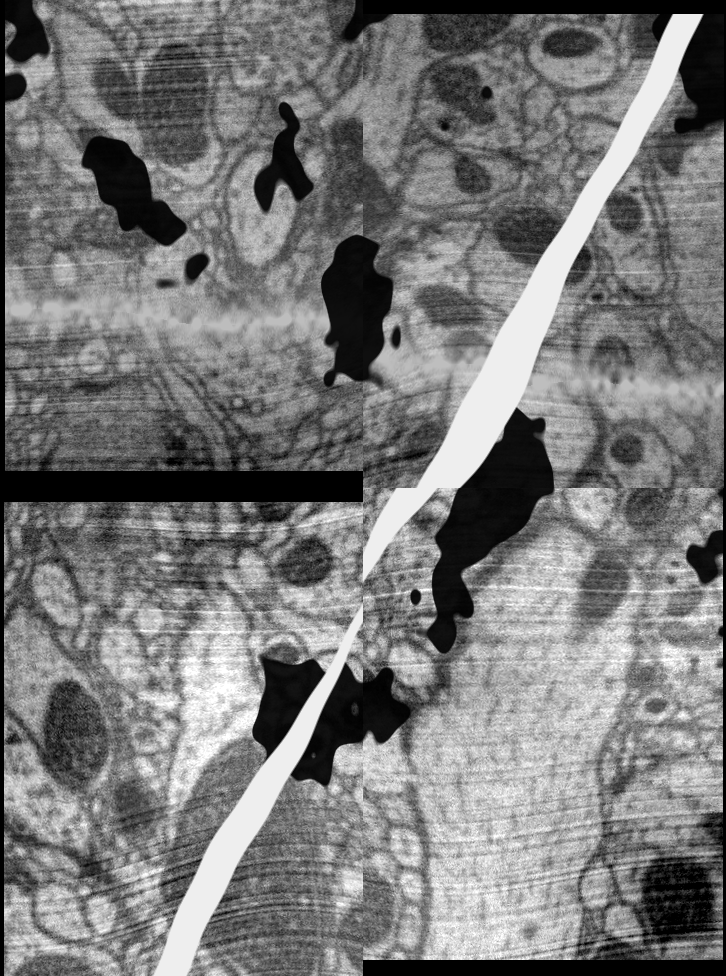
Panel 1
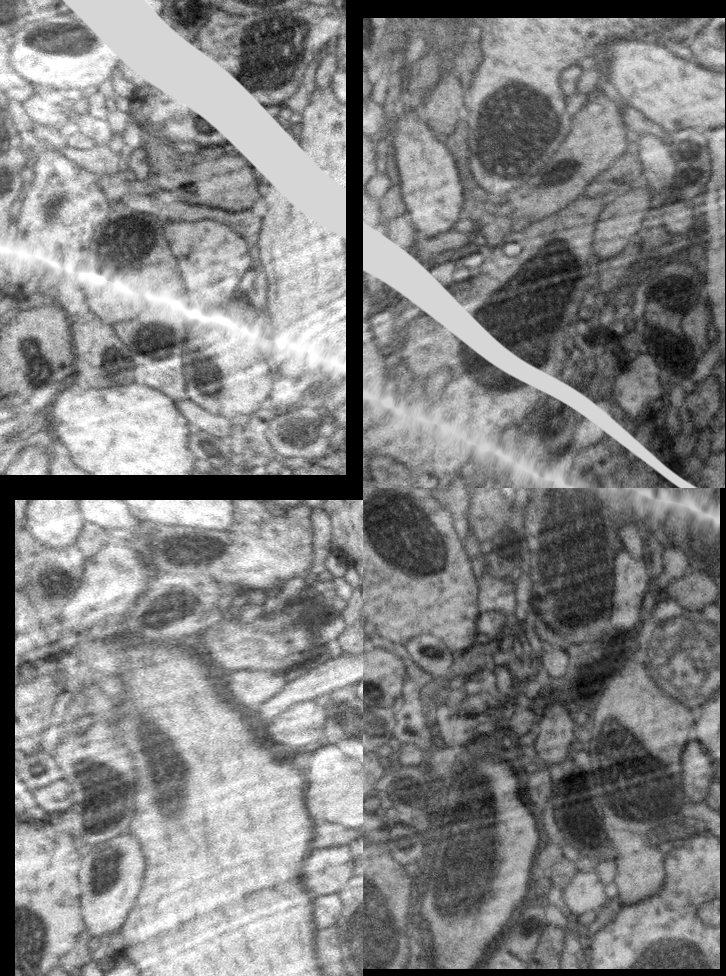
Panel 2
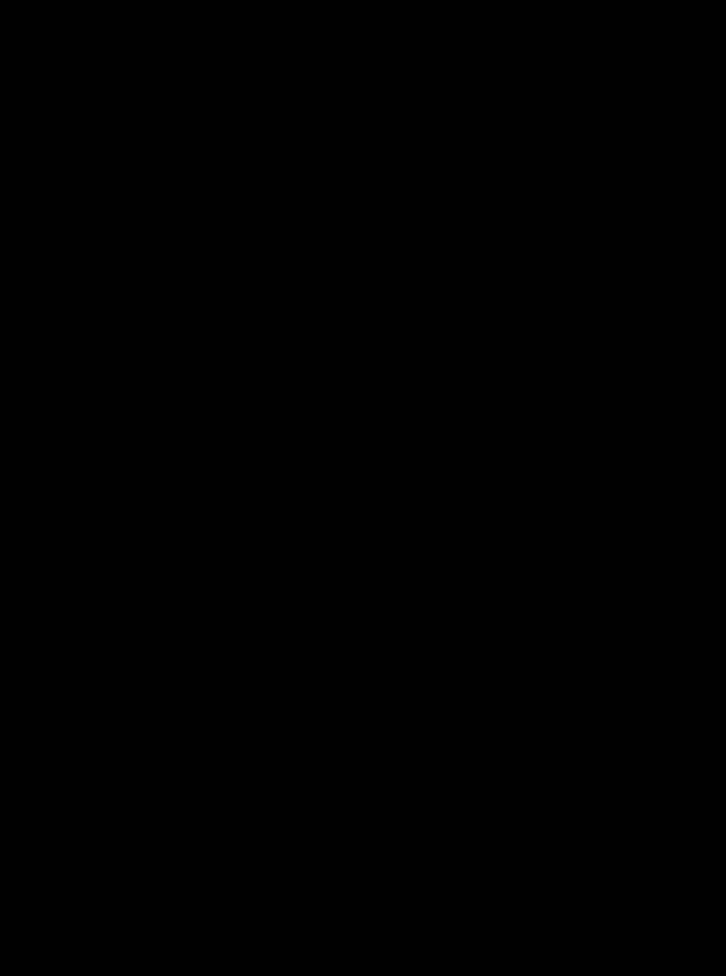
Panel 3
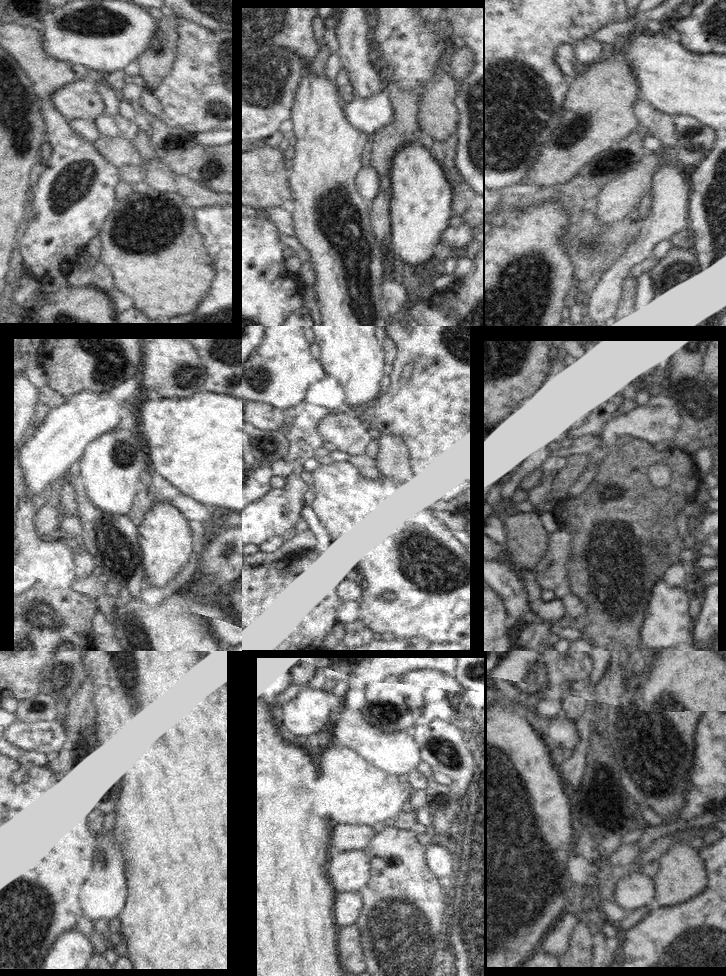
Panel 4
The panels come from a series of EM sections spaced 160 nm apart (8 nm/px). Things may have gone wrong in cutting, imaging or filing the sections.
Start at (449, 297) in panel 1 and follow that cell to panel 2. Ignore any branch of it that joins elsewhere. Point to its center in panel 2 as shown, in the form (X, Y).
(211, 259)

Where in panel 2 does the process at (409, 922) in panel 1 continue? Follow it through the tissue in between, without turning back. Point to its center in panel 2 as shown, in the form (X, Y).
(328, 952)

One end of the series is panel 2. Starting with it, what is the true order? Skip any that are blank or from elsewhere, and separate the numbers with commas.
2, 4, 1

